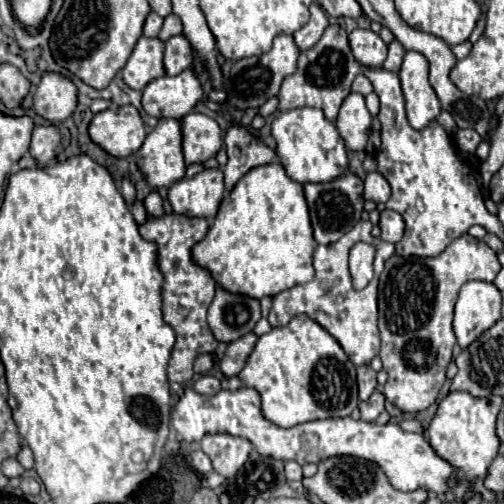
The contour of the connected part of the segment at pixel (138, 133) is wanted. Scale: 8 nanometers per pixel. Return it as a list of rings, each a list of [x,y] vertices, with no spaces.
[[[111,105],[97,113],[89,125],[91,139],[115,157],[129,157],[145,141],[145,123],[133,105]]]

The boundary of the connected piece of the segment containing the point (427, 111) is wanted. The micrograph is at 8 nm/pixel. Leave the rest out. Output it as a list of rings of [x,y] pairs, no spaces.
[[[407,51],[399,69],[399,79],[405,95],[407,119],[415,129],[423,129],[441,113],[441,103],[429,83],[427,57],[417,51]]]

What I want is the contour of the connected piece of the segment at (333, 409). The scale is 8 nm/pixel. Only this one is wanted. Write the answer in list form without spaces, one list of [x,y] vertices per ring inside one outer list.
[[[297,315],[285,327],[261,335],[239,379],[245,387],[259,391],[263,417],[279,427],[295,427],[315,419],[349,417],[359,405],[355,365],[341,345],[307,315]]]

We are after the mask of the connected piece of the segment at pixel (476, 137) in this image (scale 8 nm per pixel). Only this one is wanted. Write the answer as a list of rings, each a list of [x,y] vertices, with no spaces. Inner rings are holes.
[[[459,129],[455,135],[455,143],[463,153],[475,153],[475,149],[481,141],[483,141],[481,135],[473,129]]]

